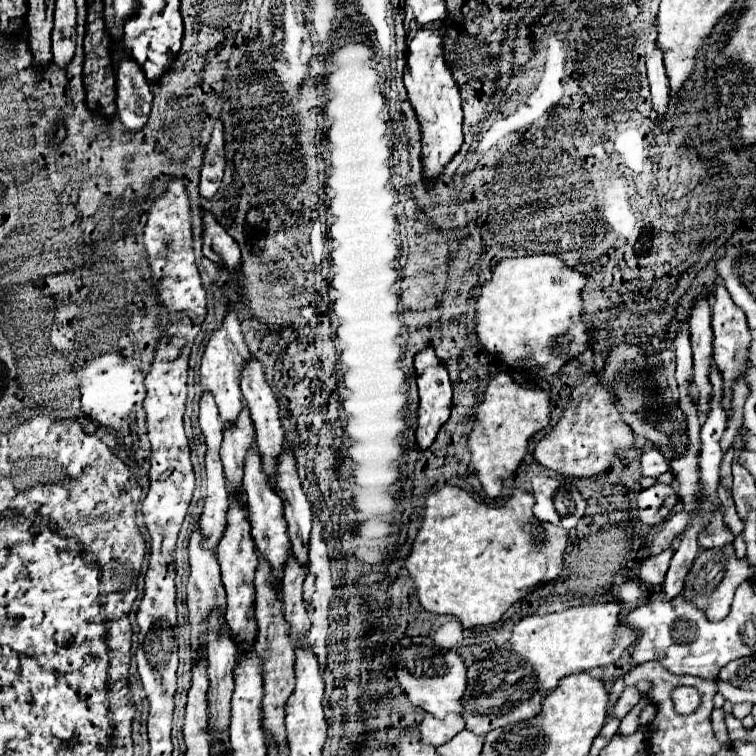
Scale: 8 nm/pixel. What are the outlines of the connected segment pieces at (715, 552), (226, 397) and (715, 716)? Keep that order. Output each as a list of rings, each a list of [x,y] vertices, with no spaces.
[[[728,545],[724,549],[710,549],[710,551],[700,551],[700,555],[696,557],[686,581],[684,581],[684,589],[682,595],[696,605],[698,609],[702,609],[708,617],[708,621],[720,621],[728,615],[730,611],[730,603],[734,597],[736,587],[752,577],[752,569],[746,563],[746,559],[738,559],[734,553],[734,547]]]
[[[228,309],[222,325],[212,333],[210,341],[206,343],[204,355],[202,355],[202,365],[200,365],[200,379],[202,379],[202,389],[212,391],[216,405],[220,409],[220,419],[224,425],[232,425],[240,407],[242,407],[242,393],[240,393],[240,371],[244,363],[250,359],[250,351],[244,343],[242,335],[242,323],[238,319],[238,313],[234,309]]]
[[[714,709],[712,711],[712,729],[716,733],[716,739],[724,745],[728,745],[728,749],[734,749],[732,747],[732,741],[728,739],[728,733],[726,733],[726,725],[724,725],[724,711],[722,709]]]

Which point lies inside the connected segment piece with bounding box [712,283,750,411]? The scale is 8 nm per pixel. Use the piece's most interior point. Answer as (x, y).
(731, 334)

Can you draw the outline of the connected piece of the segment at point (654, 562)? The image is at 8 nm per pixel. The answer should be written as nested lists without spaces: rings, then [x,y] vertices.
[[[672,549],[662,551],[660,555],[648,557],[642,561],[640,565],[640,573],[638,573],[638,581],[644,585],[662,585],[664,583],[664,575],[668,571],[670,559],[672,559]]]

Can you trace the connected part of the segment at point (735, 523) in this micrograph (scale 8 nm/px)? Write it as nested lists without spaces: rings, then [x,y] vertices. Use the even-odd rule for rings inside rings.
[[[722,485],[718,487],[718,493],[720,493],[720,501],[722,501],[722,505],[724,505],[724,523],[732,529],[732,533],[734,533],[734,535],[738,535],[738,533],[744,529],[744,525],[742,525],[740,517],[736,515],[734,501],[732,501],[730,493],[726,493],[726,491],[724,491],[724,487],[722,487]]]

